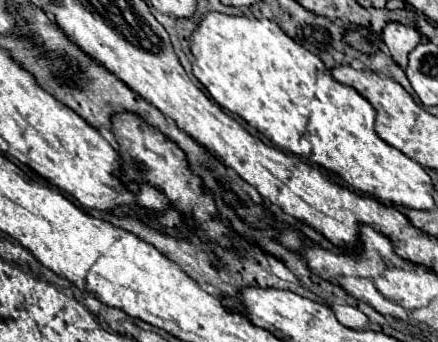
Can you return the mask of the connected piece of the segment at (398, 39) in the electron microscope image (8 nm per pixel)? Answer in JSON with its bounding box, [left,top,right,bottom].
[383,23,421,69]

